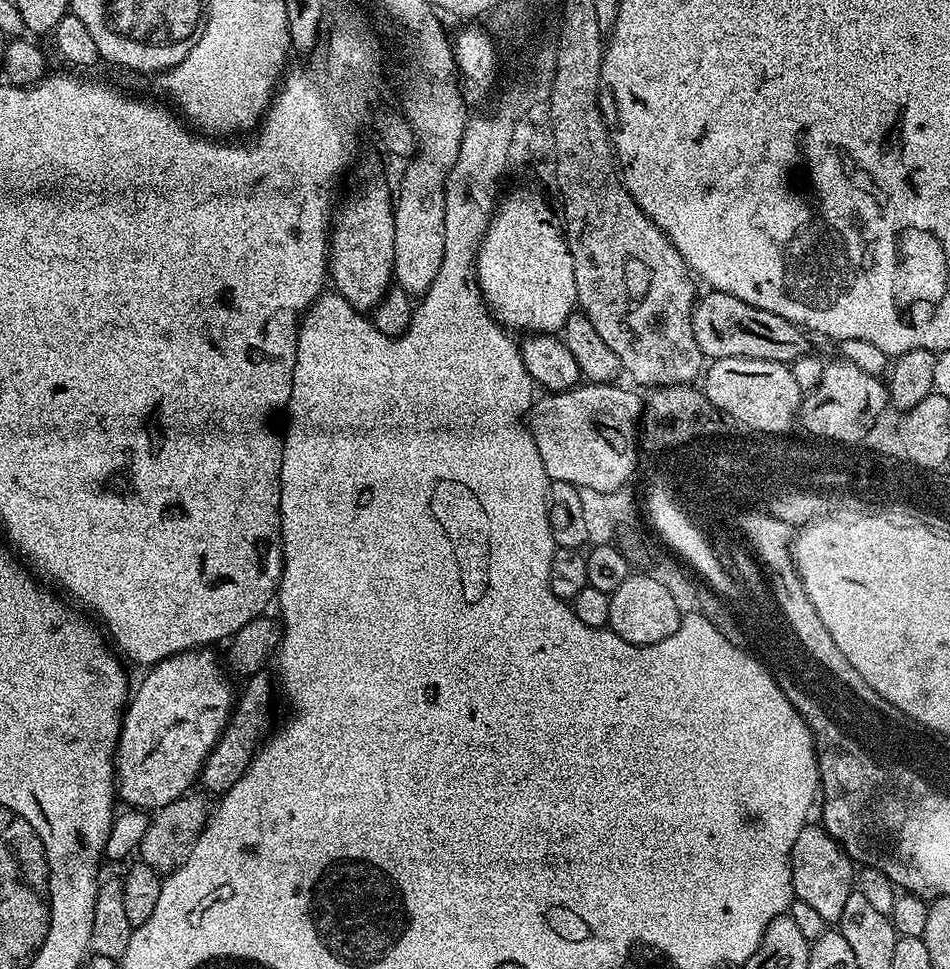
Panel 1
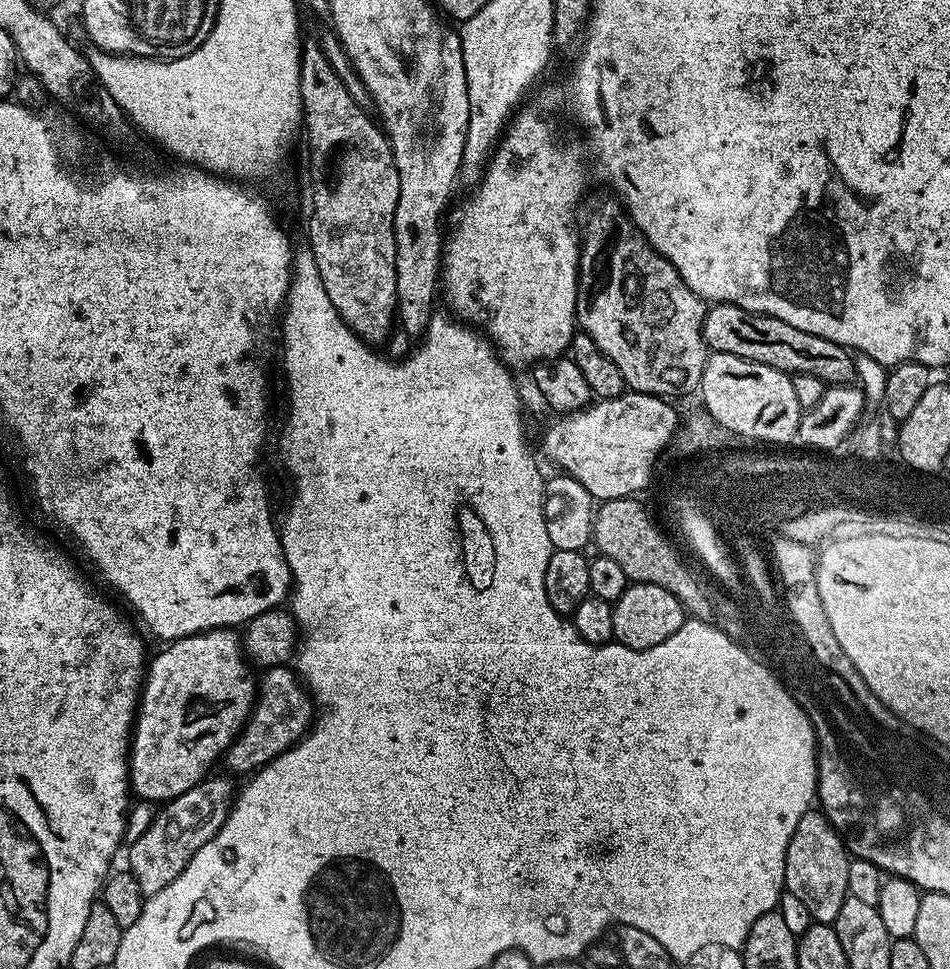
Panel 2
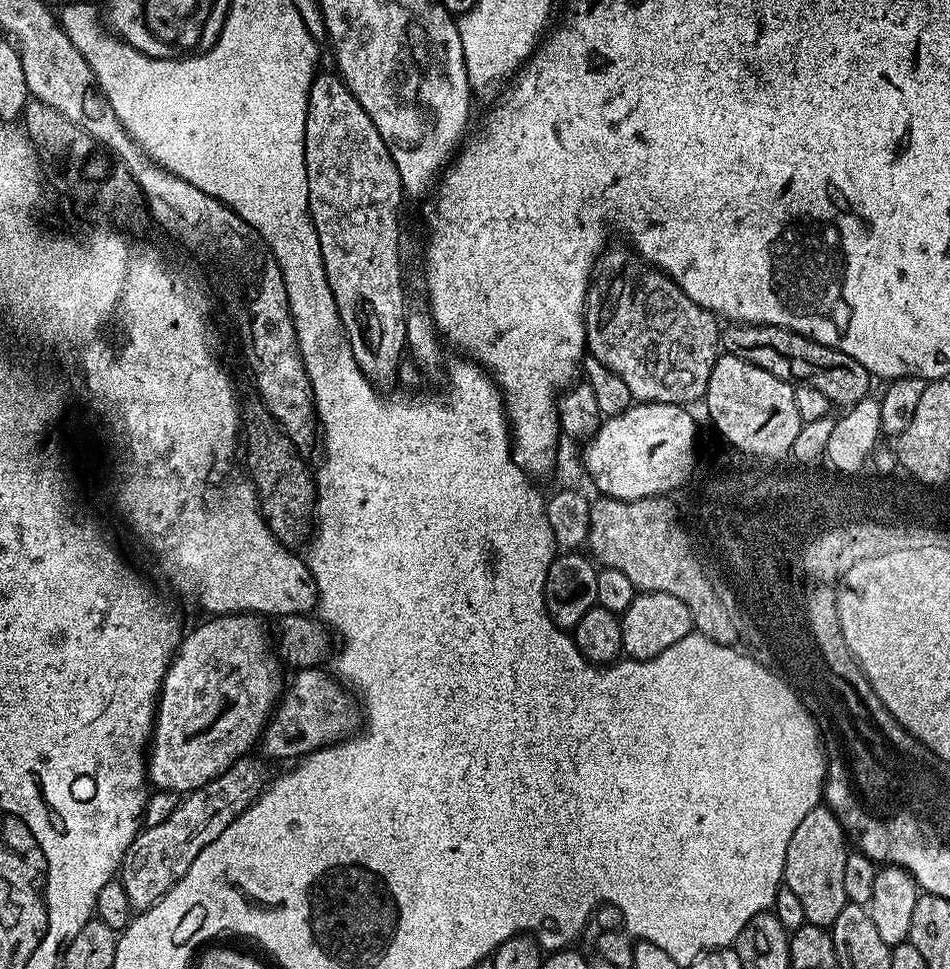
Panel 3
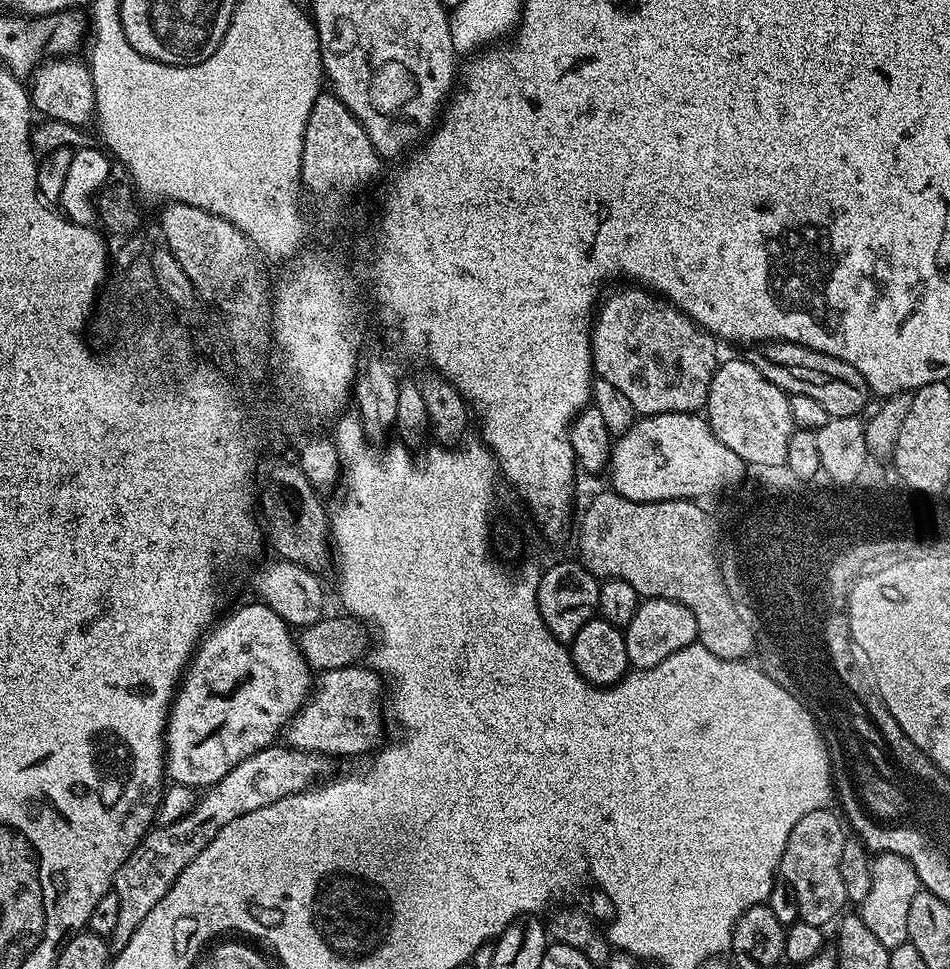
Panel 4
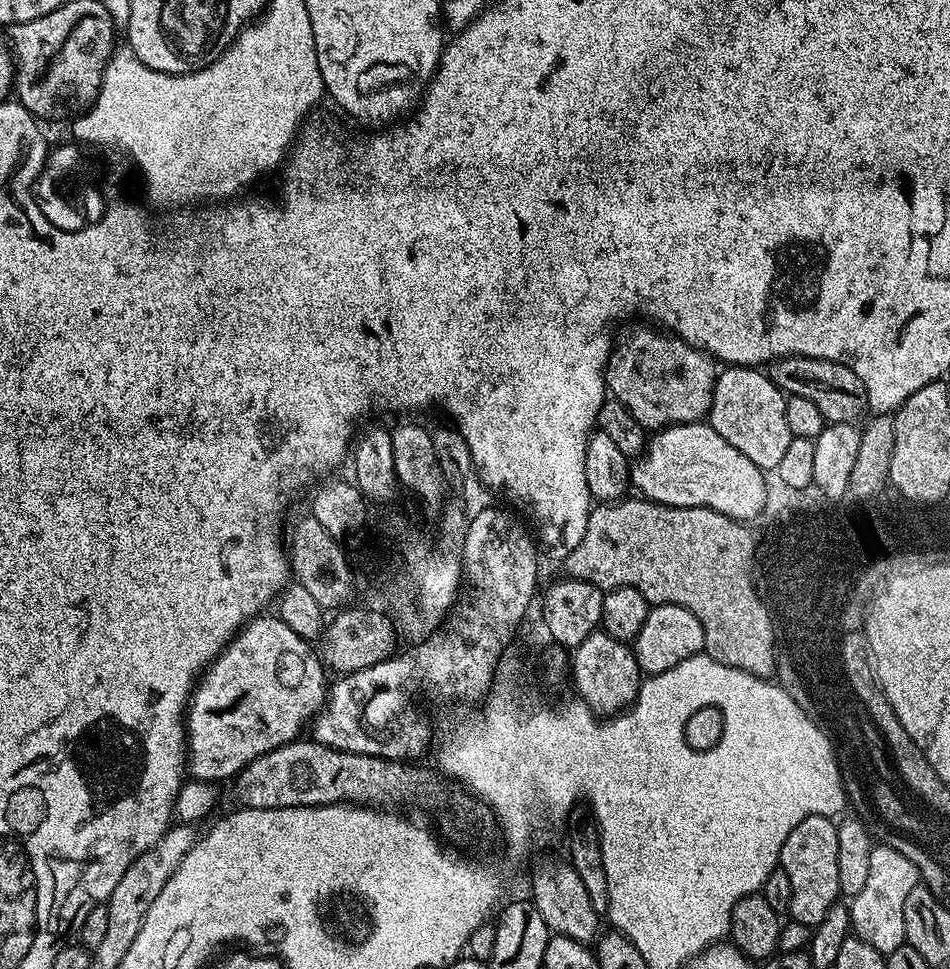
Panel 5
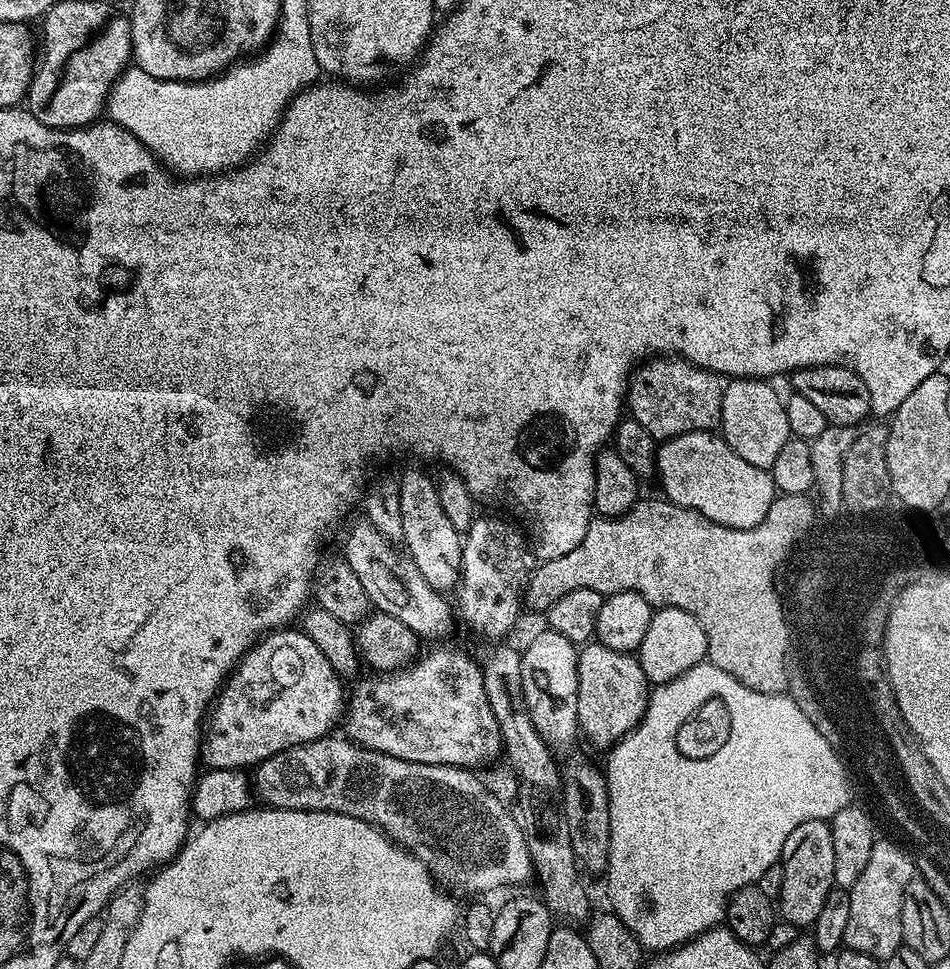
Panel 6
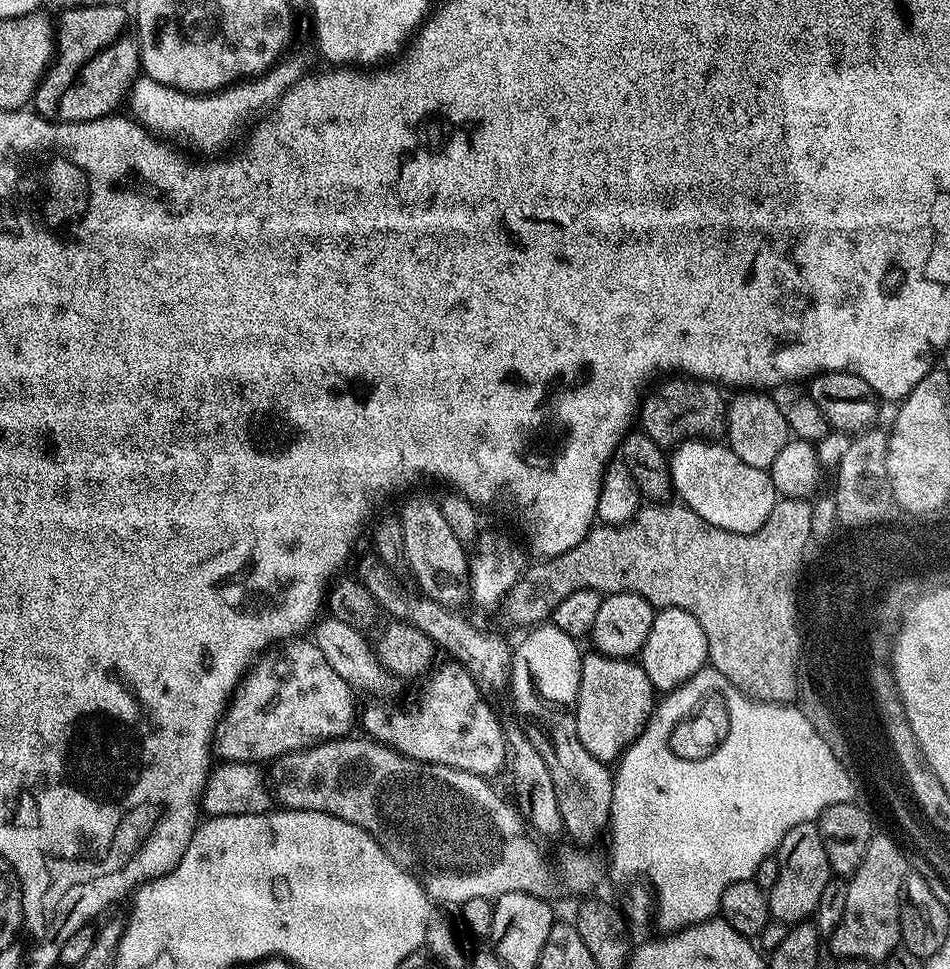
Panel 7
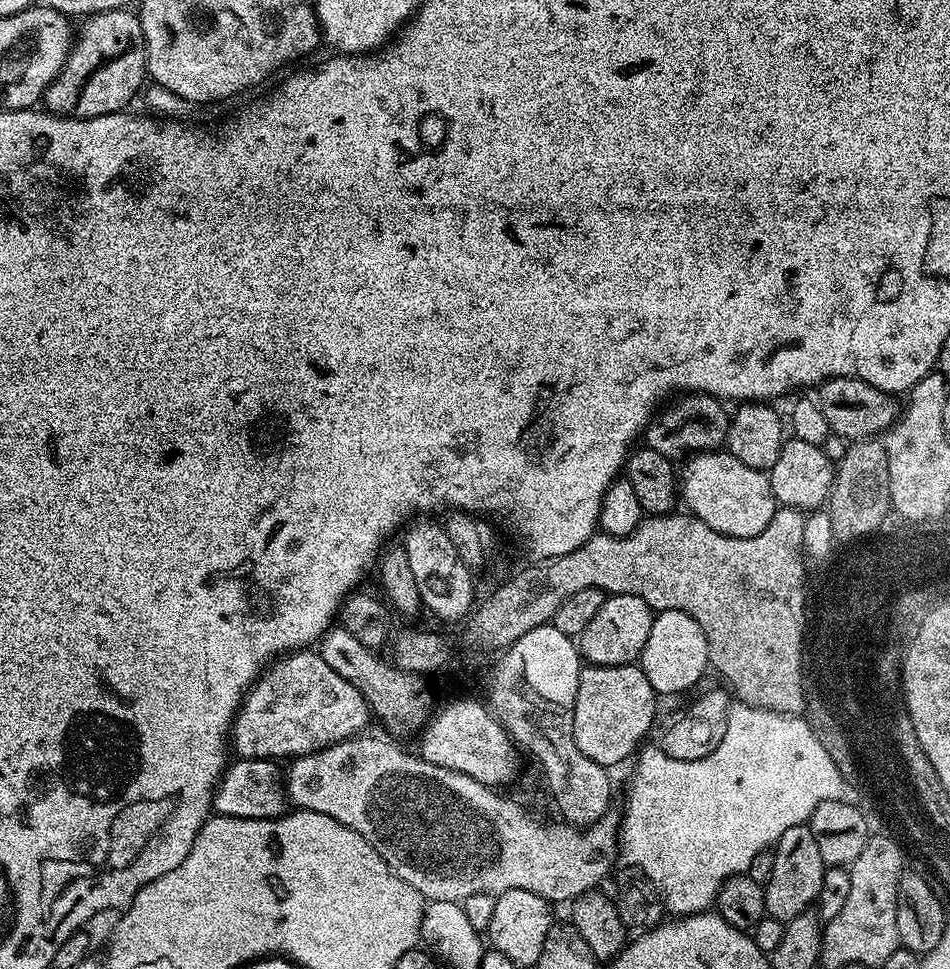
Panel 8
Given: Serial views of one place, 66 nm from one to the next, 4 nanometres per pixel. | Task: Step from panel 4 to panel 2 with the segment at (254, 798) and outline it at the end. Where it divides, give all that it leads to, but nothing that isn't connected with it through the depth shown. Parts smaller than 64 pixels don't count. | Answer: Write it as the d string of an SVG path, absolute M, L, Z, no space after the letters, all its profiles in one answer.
M209 775L186 790L186 794L167 801L157 811L150 830L146 830L142 838L131 841L127 867L145 897L158 894L158 890L166 890L166 886L186 870L190 858L194 858L194 854L198 854L198 850L202 850L202 846L206 846L206 842L210 842L226 822L234 803L234 787L227 775L216 775Z

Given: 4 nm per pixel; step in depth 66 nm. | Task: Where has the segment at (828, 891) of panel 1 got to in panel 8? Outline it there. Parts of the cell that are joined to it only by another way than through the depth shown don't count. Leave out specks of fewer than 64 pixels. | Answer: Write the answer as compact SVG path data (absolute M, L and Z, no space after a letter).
M808 825L790 826L774 845L774 870L767 884L763 885L765 913L787 922L809 911L823 888L825 867L822 850L818 850L818 838L814 838Z

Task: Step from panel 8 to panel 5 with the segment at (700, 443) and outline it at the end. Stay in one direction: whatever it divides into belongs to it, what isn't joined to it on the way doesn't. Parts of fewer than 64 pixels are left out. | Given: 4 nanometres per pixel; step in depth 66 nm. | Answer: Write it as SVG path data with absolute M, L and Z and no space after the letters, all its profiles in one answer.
M659 327L632 328L628 336L615 341L608 367L604 370L604 380L611 399L622 402L638 418L646 430L669 428L675 424L701 423L712 411L714 386L718 375L718 364L703 348L690 346L677 336L665 334Z

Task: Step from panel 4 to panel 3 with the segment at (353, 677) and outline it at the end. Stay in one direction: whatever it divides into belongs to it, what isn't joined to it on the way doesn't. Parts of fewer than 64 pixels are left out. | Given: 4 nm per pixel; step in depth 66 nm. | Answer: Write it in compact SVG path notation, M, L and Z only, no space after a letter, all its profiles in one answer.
M315 667L302 668L291 673L292 681L289 684L287 681L268 723L264 725L264 731L260 733L258 751L262 755L269 756L272 760L295 762L309 752L335 744L337 740L343 740L357 731L357 701L345 691L339 679L331 675L328 677L320 671L319 667Z

